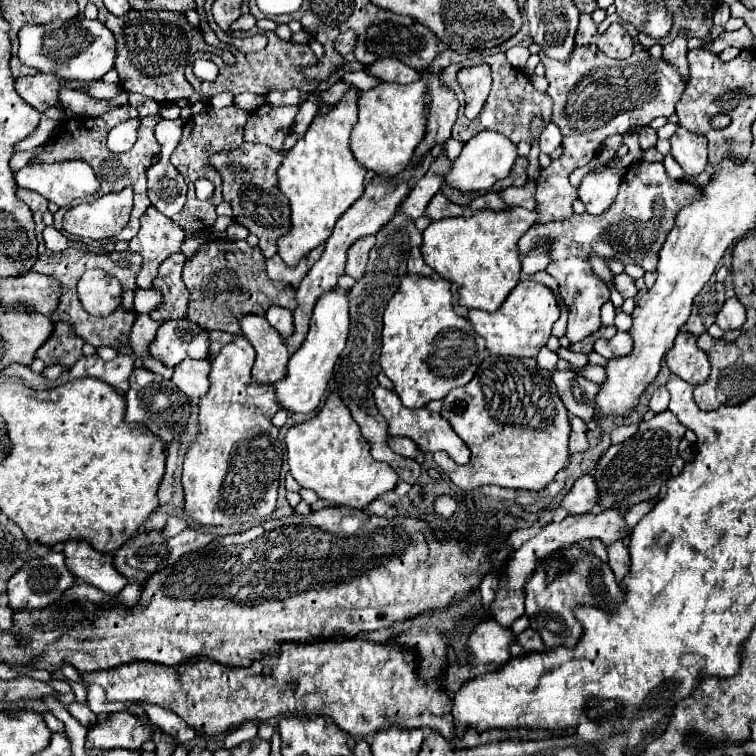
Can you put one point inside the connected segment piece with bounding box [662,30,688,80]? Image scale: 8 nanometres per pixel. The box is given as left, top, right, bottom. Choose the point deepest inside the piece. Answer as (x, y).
(675, 52)

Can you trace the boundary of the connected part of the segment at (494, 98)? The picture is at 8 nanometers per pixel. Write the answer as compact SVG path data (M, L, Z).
M504 52L488 56L484 62L490 64L494 82L492 82L492 90L490 90L490 96L488 96L488 104L484 104L484 110L482 110L482 114L476 120L468 120L464 114L464 94L456 80L456 74L460 68L455 68L456 65L452 64L444 68L442 74L440 74L440 80L444 84L446 84L446 79L448 79L448 87L456 92L460 103L456 124L452 128L452 138L466 142L466 140L474 138L482 130L494 130L494 132L500 132L500 134L508 136L514 144L518 144L522 140L530 142L532 140L532 136L530 136L530 120L532 120L532 116L540 114L540 116L546 118L546 122L550 122L550 96L548 94L540 94L538 90L534 90L534 86L530 84L528 76L522 70L510 66L510 62L506 60Z

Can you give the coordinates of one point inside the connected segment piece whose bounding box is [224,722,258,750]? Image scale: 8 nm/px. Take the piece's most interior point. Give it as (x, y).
(245, 733)

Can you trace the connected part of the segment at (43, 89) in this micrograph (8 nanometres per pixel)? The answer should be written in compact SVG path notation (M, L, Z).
M34 74L16 78L16 90L20 96L38 112L54 106L58 102L58 78L46 74Z

